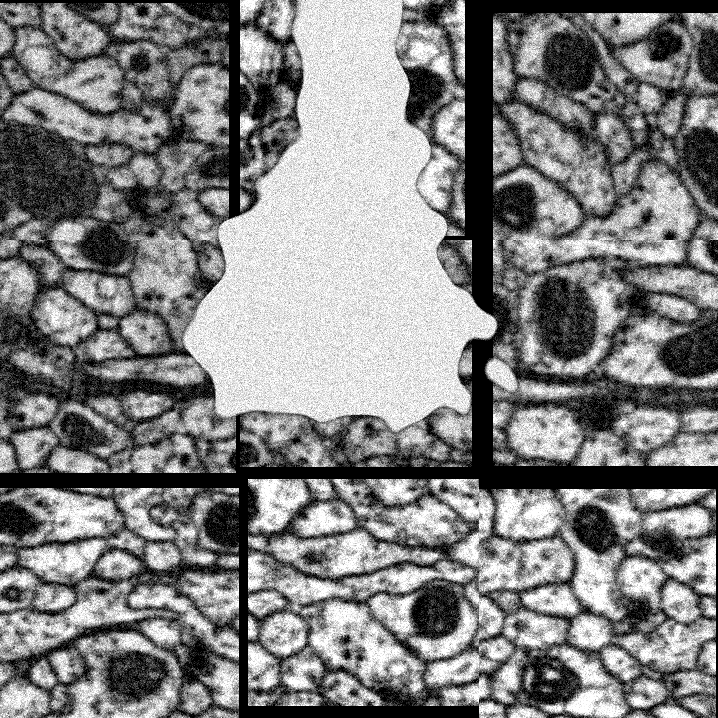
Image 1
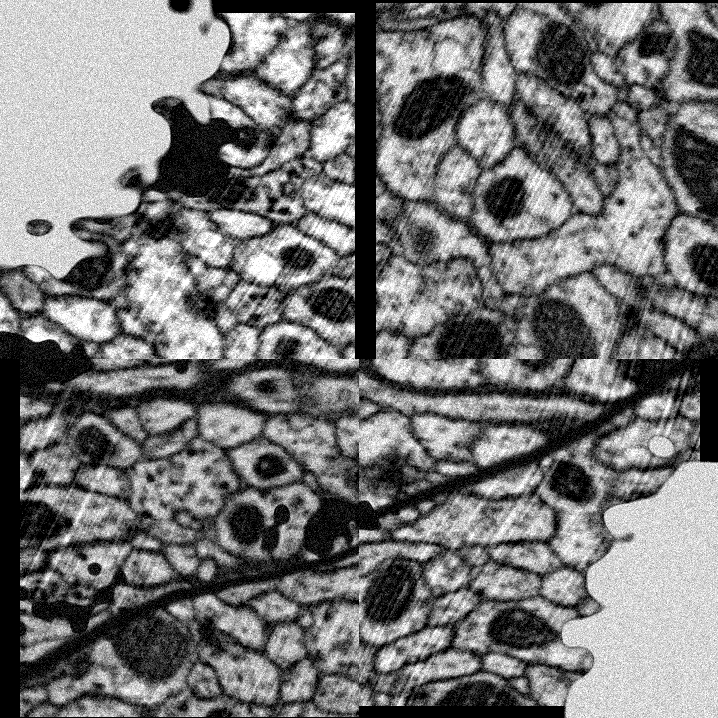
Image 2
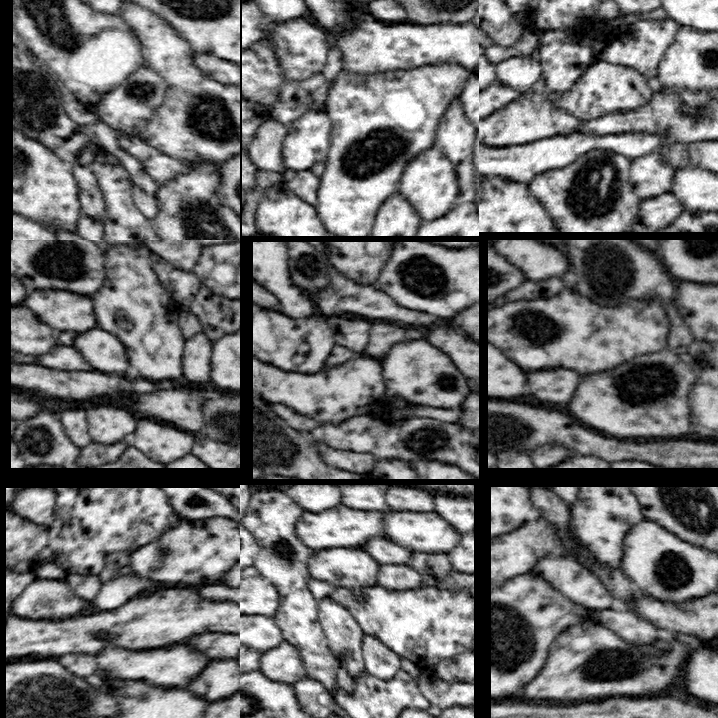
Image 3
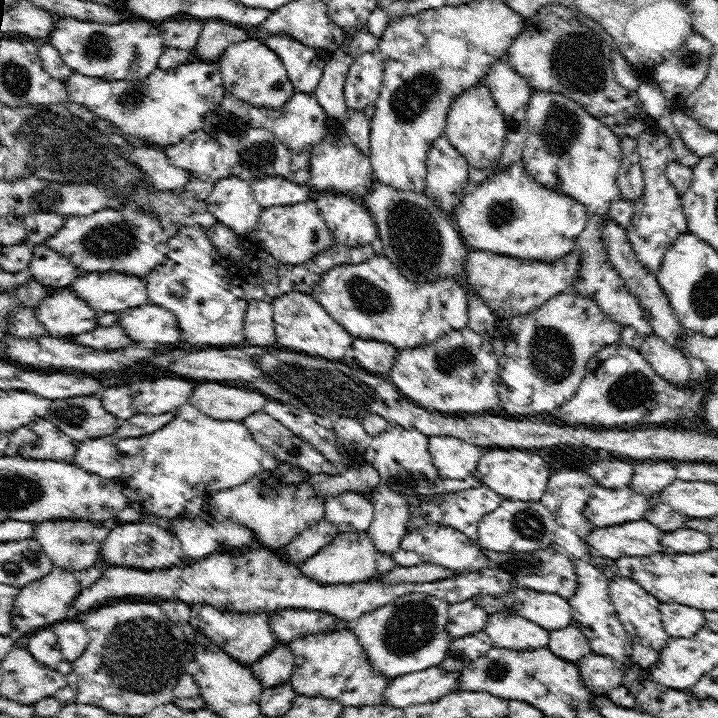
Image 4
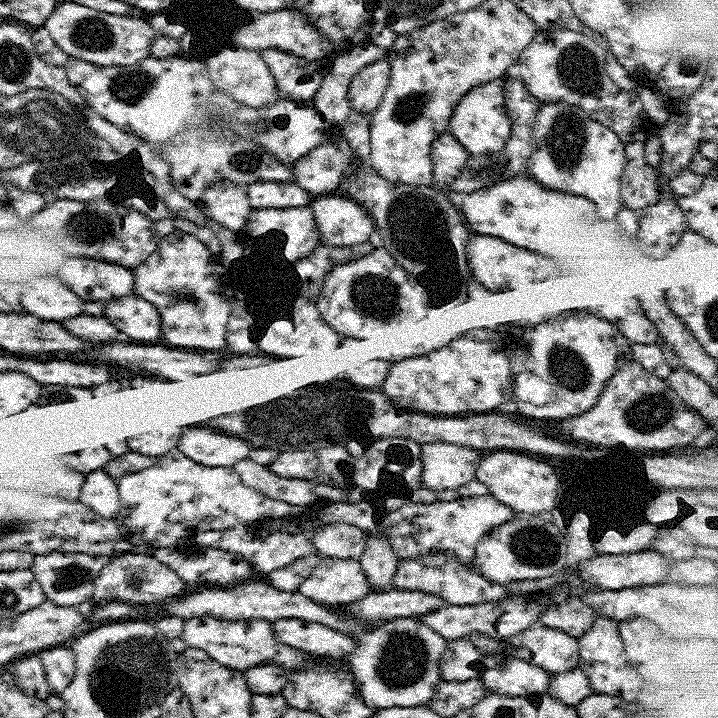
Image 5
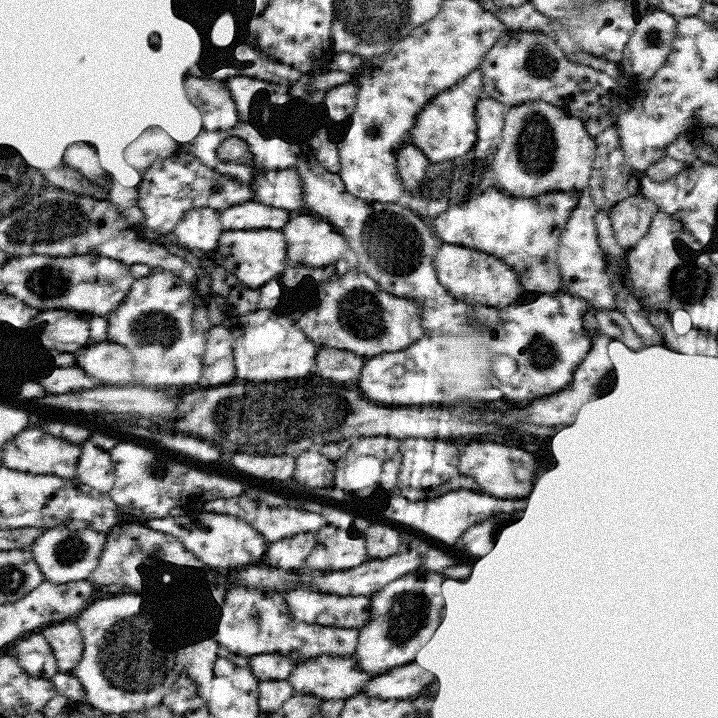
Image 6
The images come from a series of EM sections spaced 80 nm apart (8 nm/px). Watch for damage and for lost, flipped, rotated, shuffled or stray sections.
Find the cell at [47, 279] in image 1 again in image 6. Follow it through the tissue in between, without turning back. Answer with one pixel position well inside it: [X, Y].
[2, 310]

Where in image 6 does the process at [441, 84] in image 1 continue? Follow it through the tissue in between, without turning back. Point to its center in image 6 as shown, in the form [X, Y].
[391, 88]

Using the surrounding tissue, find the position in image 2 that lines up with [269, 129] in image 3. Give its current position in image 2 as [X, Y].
[297, 127]

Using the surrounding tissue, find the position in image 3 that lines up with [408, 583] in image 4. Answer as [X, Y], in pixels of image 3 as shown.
[582, 140]

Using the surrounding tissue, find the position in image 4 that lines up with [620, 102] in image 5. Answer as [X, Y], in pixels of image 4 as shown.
[619, 99]

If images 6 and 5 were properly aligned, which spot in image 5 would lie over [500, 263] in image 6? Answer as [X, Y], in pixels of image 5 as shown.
[524, 256]

